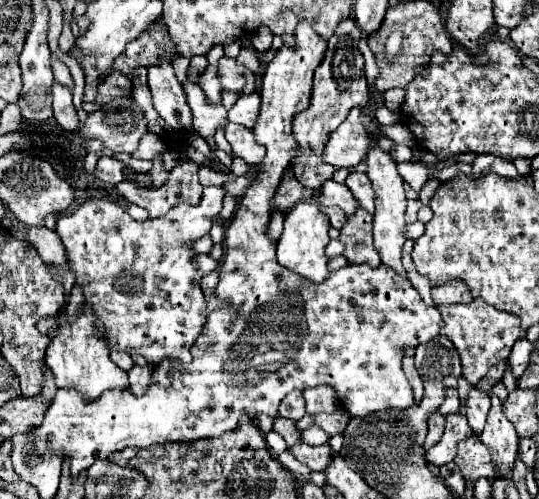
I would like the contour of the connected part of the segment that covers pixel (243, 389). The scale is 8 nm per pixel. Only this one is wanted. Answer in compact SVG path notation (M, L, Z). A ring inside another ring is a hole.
M300 19L296 31L294 31L294 41L296 45L282 45L274 59L268 63L266 67L266 73L264 73L264 83L262 83L262 107L260 107L260 119L258 119L258 125L254 129L254 135L256 135L256 141L260 145L266 147L266 157L262 159L262 169L258 171L258 181L254 181L254 185L250 185L250 189L246 191L246 199L240 201L240 207L232 219L232 223L226 227L226 237L224 237L224 257L222 257L222 263L220 263L220 279L218 279L218 285L214 289L214 295L208 299L208 307L206 307L206 323L202 327L202 333L198 337L198 341L192 345L192 363L188 365L182 365L180 361L162 361L162 365L156 365L154 369L154 377L148 385L148 389L144 391L142 397L134 397L132 393L124 391L124 393L104 393L102 397L98 397L98 401L92 401L92 403L84 403L82 397L78 397L78 393L66 393L66 389L58 389L56 397L52 399L46 415L44 415L44 421L42 425L38 425L34 429L34 437L36 441L42 441L46 443L50 449L60 449L62 451L62 461L68 461L70 463L70 471L74 477L78 477L82 471L86 471L90 465L94 465L98 459L108 459L112 453L124 449L124 447L152 447L152 445L158 445L158 443L166 443L166 441L194 441L194 439L202 439L202 437L220 437L222 433L226 431L232 431L236 425L238 425L238 419L242 415L248 415L248 417L258 417L262 413L270 415L270 417L276 417L278 415L278 405L280 401L294 389L304 389L304 387L314 387L314 385L330 385L336 389L338 393L338 399L344 403L344 409L352 415L352 417L366 417L368 413L376 413L376 411L390 411L390 409L406 409L414 403L414 391L412 391L412 385L408 383L404 371L402 371L402 355L404 355L404 347L408 345L420 345L422 341L430 341L434 339L438 333L440 333L440 327L442 327L442 317L440 317L440 311L436 307L430 307L426 305L418 291L412 287L412 283L404 277L398 277L392 269L386 269L386 265L380 265L376 269L372 269L370 265L346 265L342 269L336 269L336 271L330 271L328 277L322 281L322 283L312 283L308 279L304 279L302 275L290 271L290 269L284 269L278 265L276 261L276 243L272 243L268 237L266 237L266 229L268 229L268 221L270 221L270 193L274 193L274 185L278 185L278 181L282 179L282 173L284 169L290 165L290 159L294 157L296 153L296 141L290 137L290 117L302 109L306 109L306 105L310 103L310 89L312 89L312 75L316 71L316 67L322 63L324 55L326 55L326 39L320 37L312 23L306 21L306 19Z

